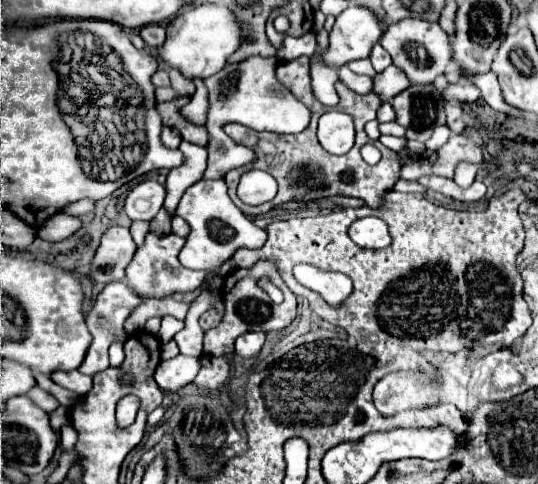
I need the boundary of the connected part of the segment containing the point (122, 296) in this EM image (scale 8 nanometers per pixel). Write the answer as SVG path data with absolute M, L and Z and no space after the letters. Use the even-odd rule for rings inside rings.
M127 280L111 282L111 284L105 286L105 290L97 296L97 300L93 302L91 312L89 312L87 318L85 318L87 328L89 328L91 336L93 336L93 342L91 342L91 346L89 346L89 350L93 350L93 352L87 352L87 356L85 356L81 366L78 368L81 373L92 376L97 372L109 368L109 354L107 354L107 350L109 350L109 346L111 346L113 340L121 340L121 338L125 336L123 322L129 318L129 314L131 314L143 300L145 300L145 298L137 296L137 294L129 288Z

